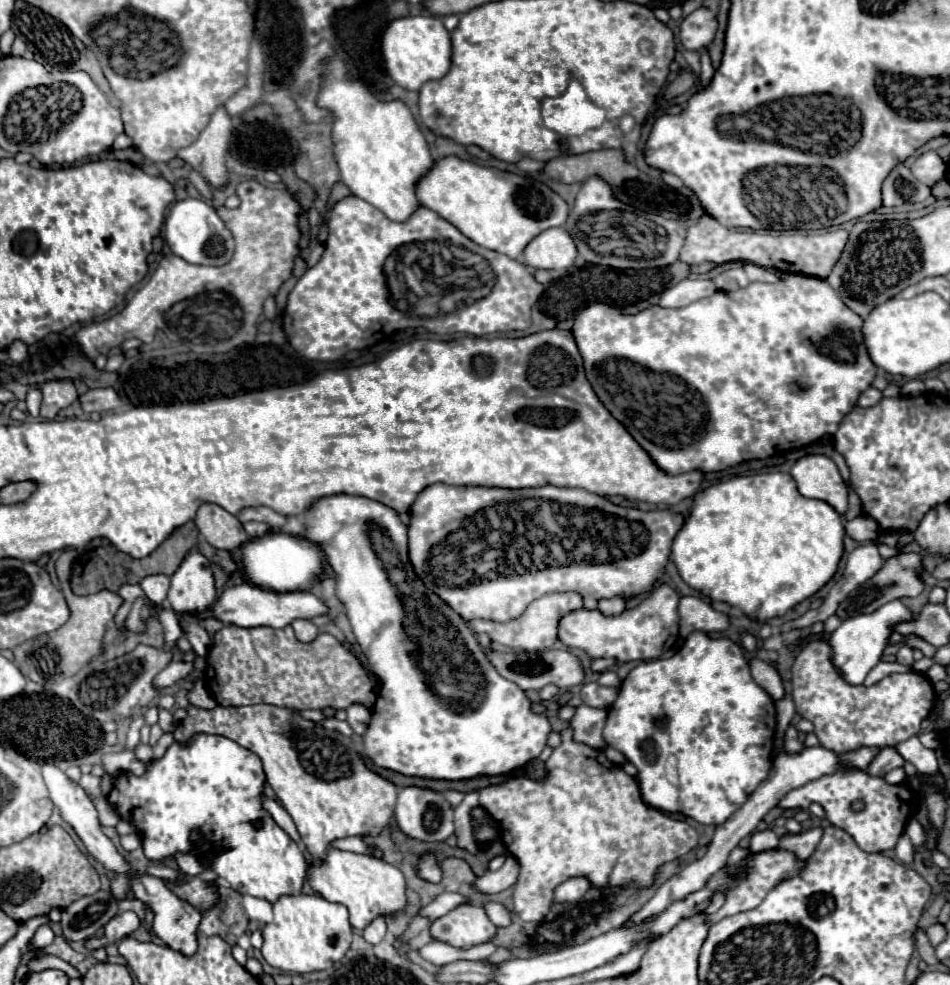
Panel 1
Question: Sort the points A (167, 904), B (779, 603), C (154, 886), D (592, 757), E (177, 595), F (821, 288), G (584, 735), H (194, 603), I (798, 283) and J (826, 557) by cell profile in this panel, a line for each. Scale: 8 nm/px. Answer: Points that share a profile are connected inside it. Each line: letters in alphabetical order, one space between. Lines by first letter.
A C
B J
D
E H
F I
G

